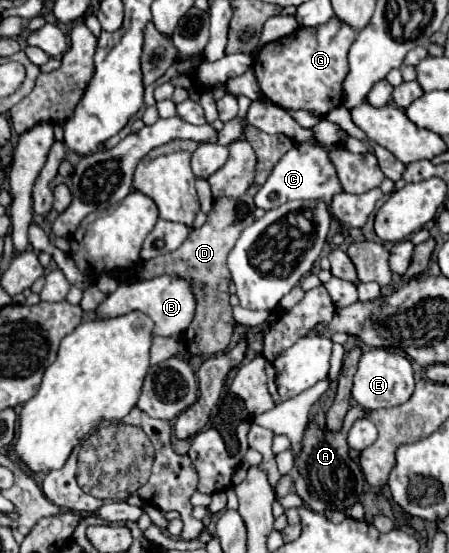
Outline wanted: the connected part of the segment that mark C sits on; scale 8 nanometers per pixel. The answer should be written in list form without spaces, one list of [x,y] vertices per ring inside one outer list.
[[[313,142],[295,144],[273,168],[267,182],[255,194],[255,206],[263,210],[277,208],[287,200],[305,200],[305,198],[321,198],[329,204],[333,192],[339,190],[337,172],[333,172],[333,164],[329,164],[327,152],[323,146],[313,146]]]

